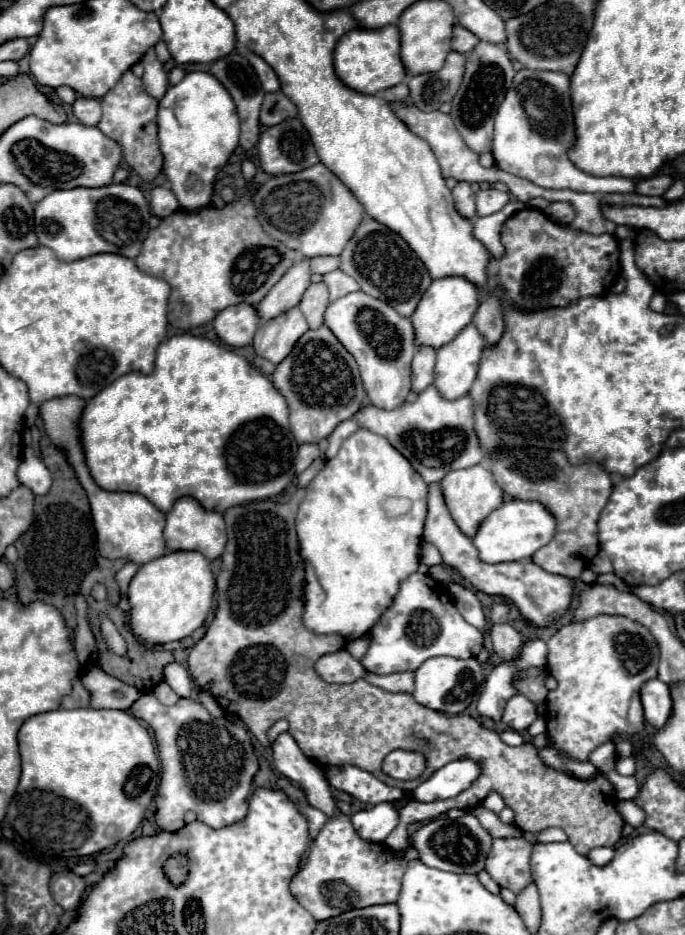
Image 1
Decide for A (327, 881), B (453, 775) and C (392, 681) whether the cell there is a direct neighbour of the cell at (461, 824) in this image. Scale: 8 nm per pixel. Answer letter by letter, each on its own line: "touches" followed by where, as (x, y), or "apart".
A: touches (415, 850)
B: apart
C: apart

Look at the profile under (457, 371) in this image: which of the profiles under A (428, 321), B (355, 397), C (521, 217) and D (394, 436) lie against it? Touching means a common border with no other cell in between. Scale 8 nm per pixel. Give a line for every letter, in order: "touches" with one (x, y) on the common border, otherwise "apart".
A: touches (454, 336)
B: apart
C: touches (480, 333)
D: touches (446, 398)

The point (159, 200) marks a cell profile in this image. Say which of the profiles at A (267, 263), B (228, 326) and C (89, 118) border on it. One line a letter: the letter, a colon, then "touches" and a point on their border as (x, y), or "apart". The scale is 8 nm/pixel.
A: touches (170, 214)
B: apart
C: apart

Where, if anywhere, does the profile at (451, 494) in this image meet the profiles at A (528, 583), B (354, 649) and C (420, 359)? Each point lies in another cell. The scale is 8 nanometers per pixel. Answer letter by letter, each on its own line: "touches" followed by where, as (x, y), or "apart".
A: touches (451, 515)
B: apart
C: apart

